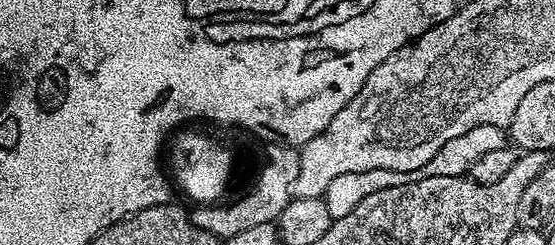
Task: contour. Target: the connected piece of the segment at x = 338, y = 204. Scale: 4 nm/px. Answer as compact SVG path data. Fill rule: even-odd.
M475 126L467 130L467 134L459 134L459 138L451 138L443 142L443 146L419 170L407 170L406 172L396 172L395 170L363 170L355 174L339 174L335 182L327 186L324 194L327 210L331 210L331 218L335 221L339 218L347 218L363 198L368 198L370 194L379 194L379 190L387 190L391 186L403 186L411 182L419 182L423 178L432 176L463 176L469 173L471 166L483 156L491 154L491 150L499 150L506 147L506 129L499 126Z

